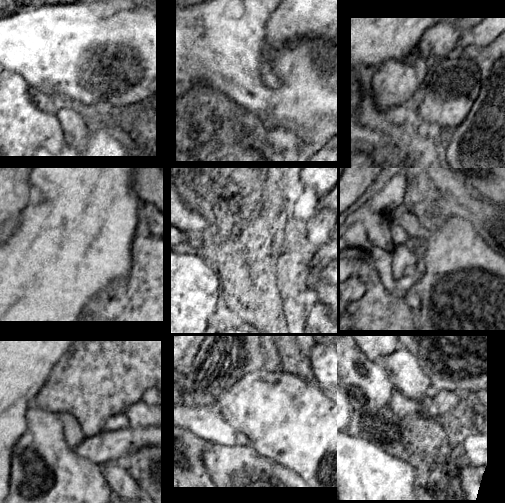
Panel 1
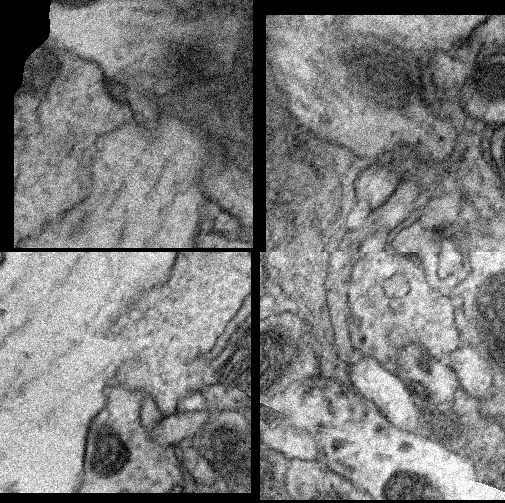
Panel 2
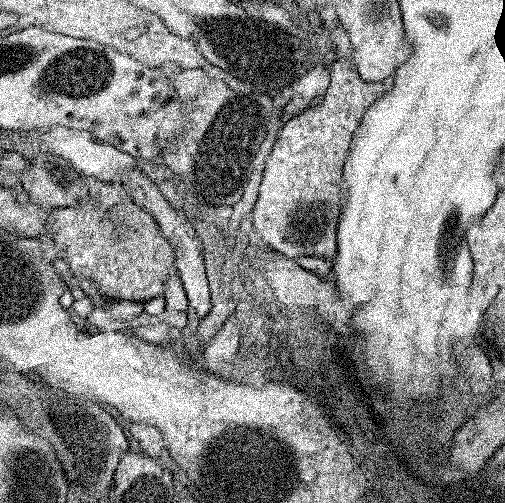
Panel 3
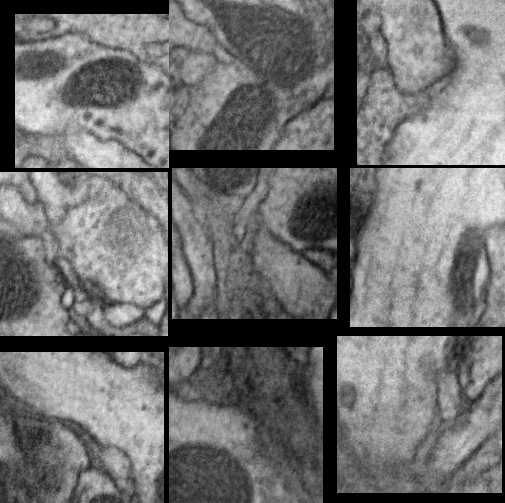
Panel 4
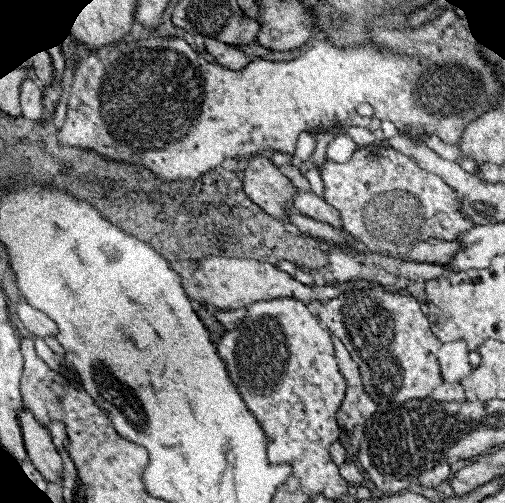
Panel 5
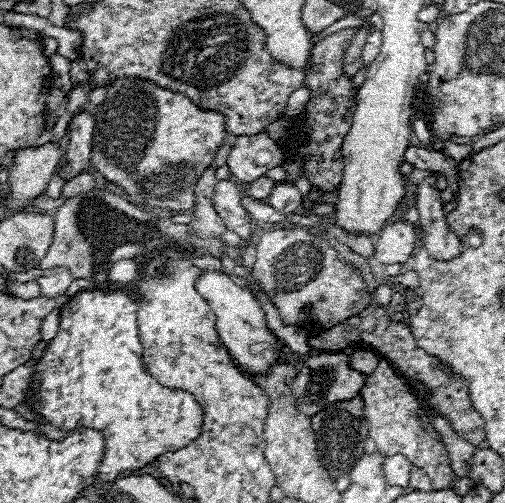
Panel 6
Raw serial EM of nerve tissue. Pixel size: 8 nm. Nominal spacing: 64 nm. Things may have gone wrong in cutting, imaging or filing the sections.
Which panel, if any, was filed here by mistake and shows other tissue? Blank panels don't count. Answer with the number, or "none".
6

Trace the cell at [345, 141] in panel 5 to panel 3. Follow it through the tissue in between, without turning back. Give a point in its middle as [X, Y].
[123, 310]

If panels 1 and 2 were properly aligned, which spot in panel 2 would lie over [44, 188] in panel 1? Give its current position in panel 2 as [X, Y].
[107, 180]

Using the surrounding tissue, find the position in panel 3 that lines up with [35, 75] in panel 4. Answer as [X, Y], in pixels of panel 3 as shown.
[3, 70]

